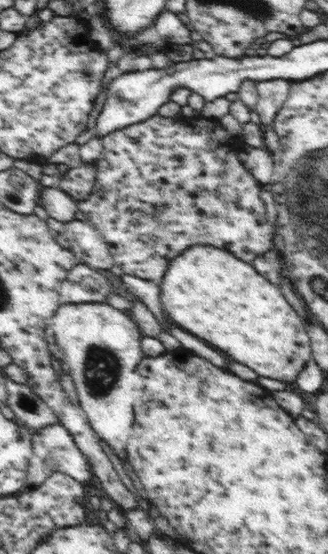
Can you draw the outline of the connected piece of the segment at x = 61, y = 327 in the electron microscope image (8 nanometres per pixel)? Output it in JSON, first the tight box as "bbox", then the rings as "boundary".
{"bbox":[49,303,145,461],"boundary":[[[69,303],[61,304],[49,319],[57,344],[63,351],[64,362],[69,367],[68,374],[77,389],[79,406],[98,438],[123,461],[127,459],[125,451],[133,431],[133,415],[123,415],[131,413],[131,405],[119,397],[117,381],[121,373],[133,371],[145,357],[141,332],[129,317],[121,307],[111,307],[107,303]]]}

